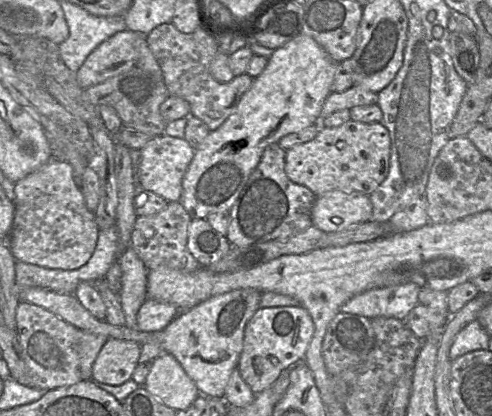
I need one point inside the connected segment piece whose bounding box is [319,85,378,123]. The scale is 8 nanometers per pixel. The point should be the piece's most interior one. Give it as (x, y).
(356, 95)

